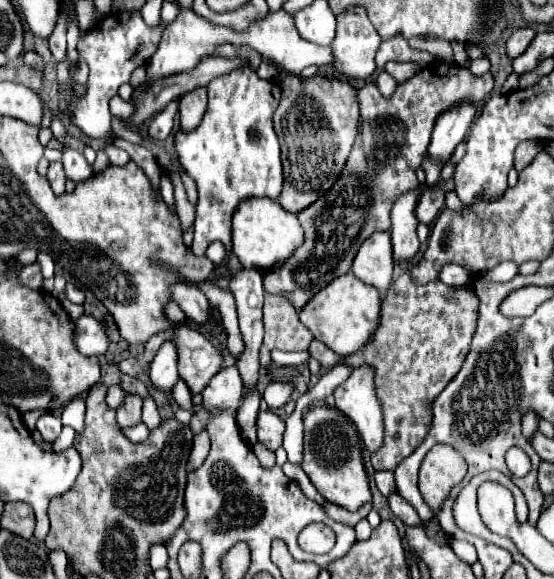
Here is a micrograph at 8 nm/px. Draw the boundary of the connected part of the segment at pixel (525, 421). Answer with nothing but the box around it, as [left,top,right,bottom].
[521,410,537,440]

